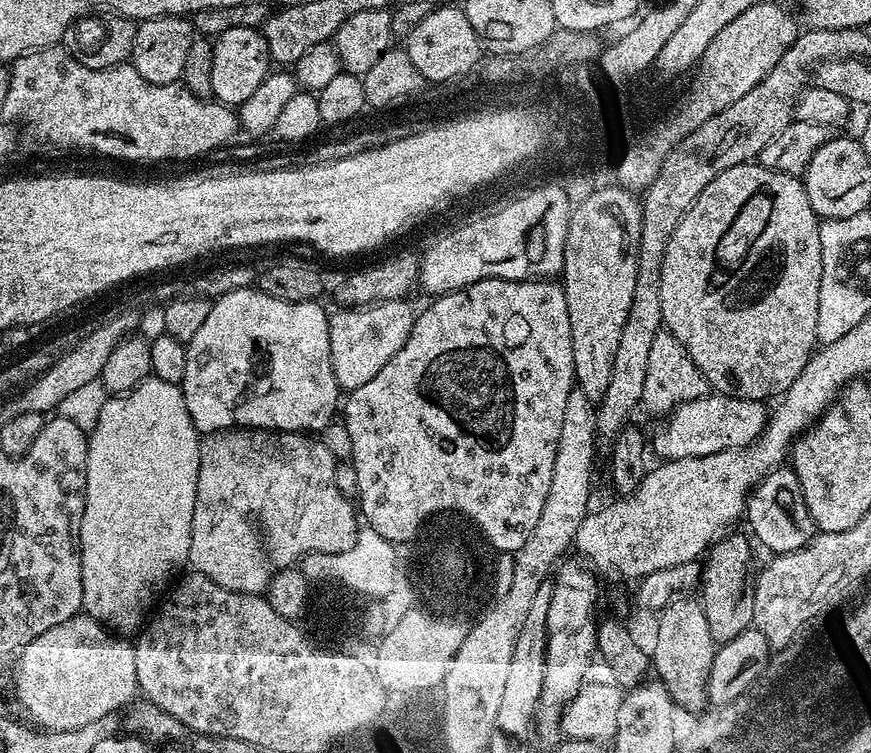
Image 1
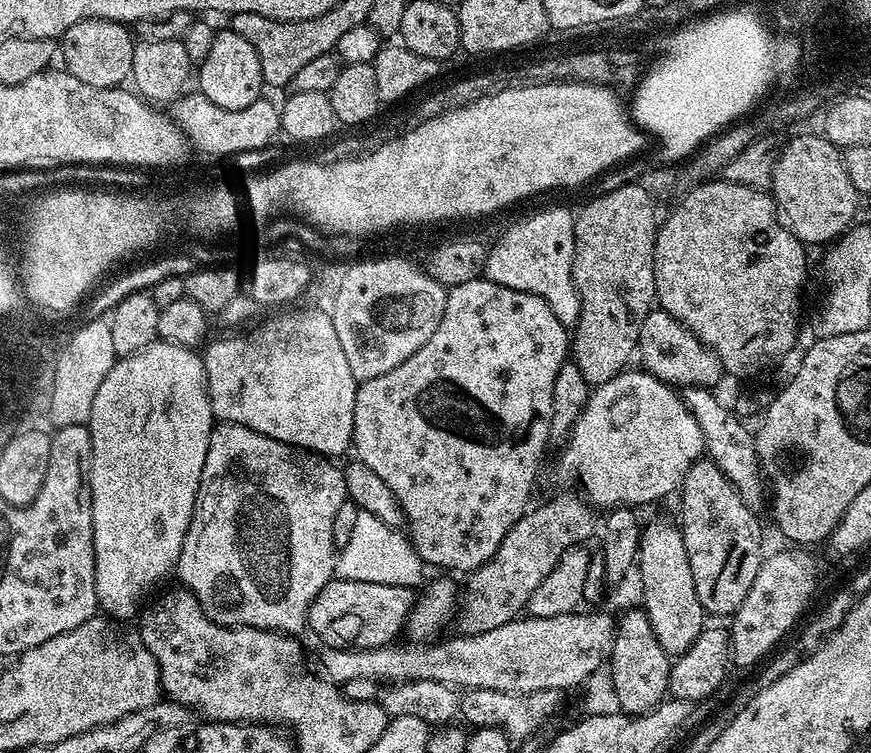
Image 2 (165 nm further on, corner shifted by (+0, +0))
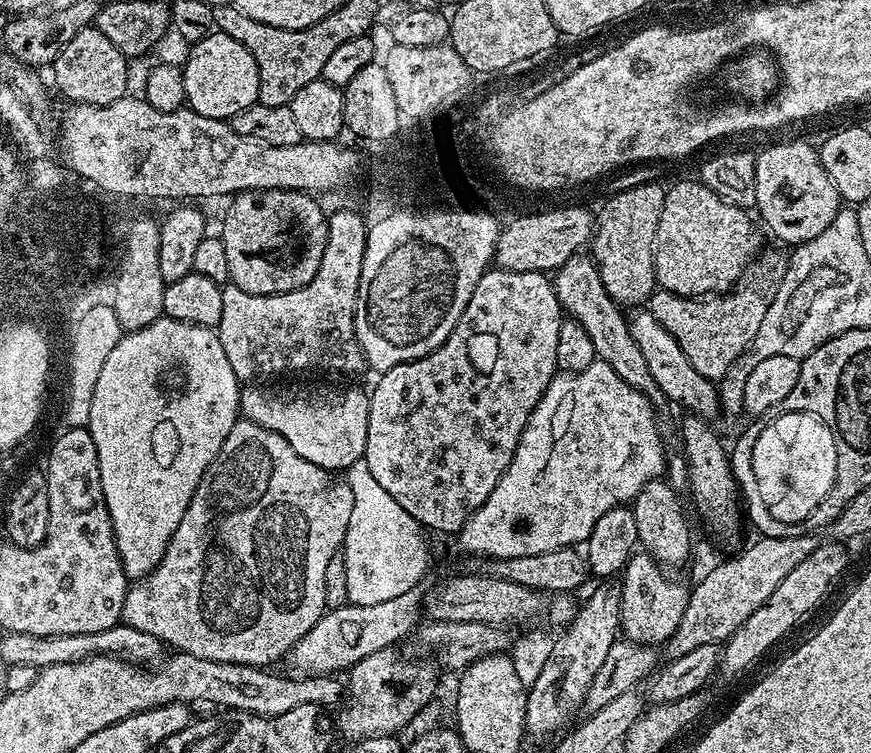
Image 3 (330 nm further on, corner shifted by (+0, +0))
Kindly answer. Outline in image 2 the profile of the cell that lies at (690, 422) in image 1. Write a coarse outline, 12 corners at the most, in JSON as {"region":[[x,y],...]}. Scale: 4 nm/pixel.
{"region":[[649,372],[591,389],[560,452],[597,509],[652,504],[705,455]]}

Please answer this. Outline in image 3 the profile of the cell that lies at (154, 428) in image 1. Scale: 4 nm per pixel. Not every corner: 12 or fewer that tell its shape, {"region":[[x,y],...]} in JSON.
{"region":[[211,328],[124,332],[86,427],[129,581],[240,416]]}

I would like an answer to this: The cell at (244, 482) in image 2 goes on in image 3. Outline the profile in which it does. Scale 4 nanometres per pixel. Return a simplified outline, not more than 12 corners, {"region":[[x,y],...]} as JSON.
{"region":[[240,418],[123,623],[272,666],[324,615],[347,479]]}

